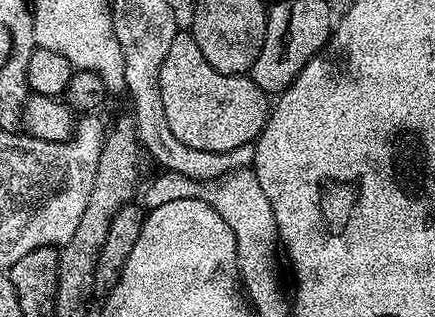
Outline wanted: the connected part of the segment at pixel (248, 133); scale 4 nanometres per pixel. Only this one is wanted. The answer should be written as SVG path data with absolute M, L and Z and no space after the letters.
M179 29L173 41L170 42L168 56L161 62L159 83L169 128L172 129L178 141L183 141L185 145L193 149L230 151L237 149L239 145L254 143L263 131L263 126L267 124L267 117L272 109L267 92L262 91L246 74L226 75L213 69L213 65L205 61L197 41L187 29Z

